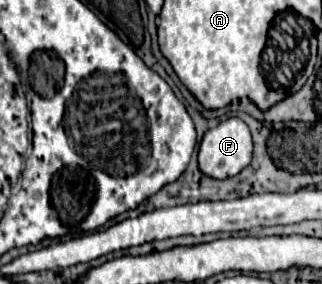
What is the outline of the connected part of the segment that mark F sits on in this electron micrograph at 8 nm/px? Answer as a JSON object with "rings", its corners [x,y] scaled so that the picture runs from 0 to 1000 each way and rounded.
{"rings":[[[702,419],[652,454],[615,525],[621,602],[658,630],[733,623],[783,567],[783,482],[752,419]]]}

